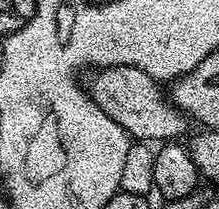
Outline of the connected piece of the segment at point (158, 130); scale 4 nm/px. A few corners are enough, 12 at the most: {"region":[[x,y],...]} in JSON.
{"region":[[136,66],[97,69],[92,102],[135,141],[174,142],[187,117]]}

